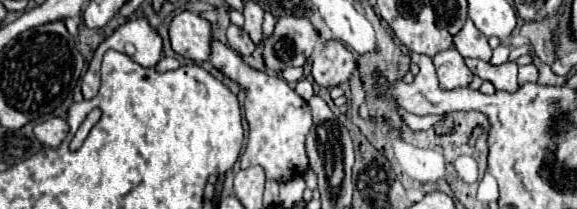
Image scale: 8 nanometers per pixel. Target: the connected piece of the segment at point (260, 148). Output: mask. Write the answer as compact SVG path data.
M211 40L211 64L246 91L243 106L244 117L249 124L249 142L241 156L241 168L259 164L265 168L267 178L277 182L285 182L303 174L309 166L305 154L305 136L311 128L311 112L307 102L299 98L283 78L253 70L235 50L219 40Z

